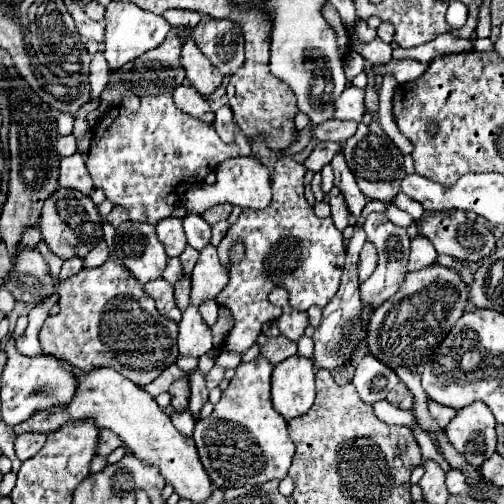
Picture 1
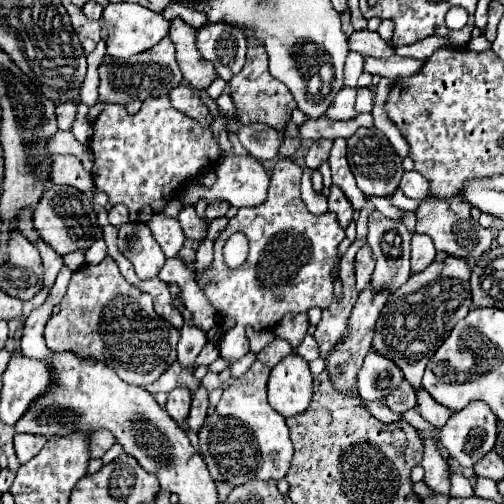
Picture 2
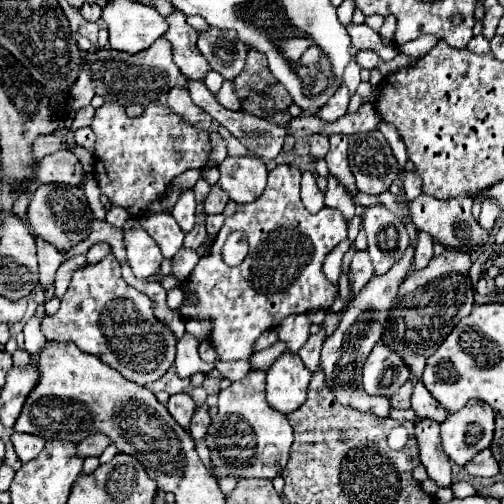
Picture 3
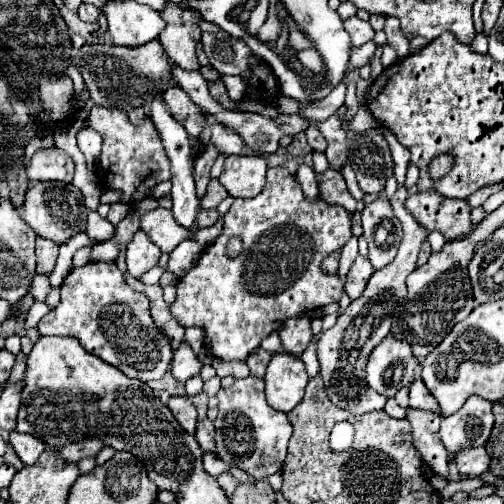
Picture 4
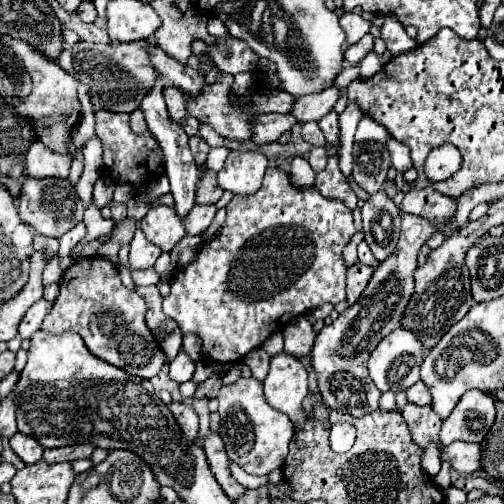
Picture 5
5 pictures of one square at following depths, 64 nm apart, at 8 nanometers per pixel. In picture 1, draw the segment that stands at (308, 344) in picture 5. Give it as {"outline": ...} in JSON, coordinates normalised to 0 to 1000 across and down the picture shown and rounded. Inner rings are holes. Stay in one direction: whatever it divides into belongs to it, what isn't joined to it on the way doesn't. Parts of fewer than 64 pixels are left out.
{"outline":[[[567,611],[563,623],[552,635],[556,663],[567,667],[579,679],[591,679],[591,671],[603,663],[607,647],[611,647],[611,623],[607,619],[587,619],[587,615],[575,615],[575,611]]]}

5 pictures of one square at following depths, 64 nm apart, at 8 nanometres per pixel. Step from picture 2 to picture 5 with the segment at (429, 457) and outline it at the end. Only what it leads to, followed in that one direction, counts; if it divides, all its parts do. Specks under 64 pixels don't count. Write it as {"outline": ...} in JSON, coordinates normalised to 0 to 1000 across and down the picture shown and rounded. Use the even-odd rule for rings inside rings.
{"outline":[[[810,798],[806,810],[798,813],[798,825],[802,825],[802,837],[813,849],[817,873],[833,889],[841,889],[857,873],[869,877],[869,853],[873,853],[877,833],[857,817],[853,806],[837,810],[837,806],[825,806],[825,802]]]}

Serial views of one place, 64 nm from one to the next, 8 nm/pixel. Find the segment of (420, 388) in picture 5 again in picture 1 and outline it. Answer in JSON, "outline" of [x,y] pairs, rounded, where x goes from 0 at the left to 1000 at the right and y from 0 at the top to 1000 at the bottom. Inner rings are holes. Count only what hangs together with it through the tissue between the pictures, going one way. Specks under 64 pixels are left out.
{"outline":[[[849,794],[849,817],[853,817],[853,825],[873,841],[873,849],[881,849],[881,845],[901,829],[901,821],[905,821],[901,810],[877,806],[877,802],[861,798],[861,794]]]}

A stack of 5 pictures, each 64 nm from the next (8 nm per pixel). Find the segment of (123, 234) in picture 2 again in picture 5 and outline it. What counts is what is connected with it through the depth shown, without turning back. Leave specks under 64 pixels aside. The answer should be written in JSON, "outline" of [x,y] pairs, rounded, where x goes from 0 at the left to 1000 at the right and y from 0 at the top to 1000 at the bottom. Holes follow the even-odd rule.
{"outline":[[[274,452],[258,480],[258,528],[274,532],[274,536],[302,532],[317,504],[321,504],[321,496],[310,484],[302,484],[298,476],[290,476],[282,456]]]}

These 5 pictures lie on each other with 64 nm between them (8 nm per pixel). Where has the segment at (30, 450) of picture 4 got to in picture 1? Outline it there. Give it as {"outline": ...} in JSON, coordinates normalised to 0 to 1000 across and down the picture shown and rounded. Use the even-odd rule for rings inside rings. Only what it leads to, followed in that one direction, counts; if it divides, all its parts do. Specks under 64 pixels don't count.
{"outline":[[[40,861],[40,865],[32,865],[32,877],[28,877],[32,905],[48,917],[48,913],[63,909],[67,901],[75,901],[79,889],[87,885],[87,877],[91,877],[87,861]]]}

